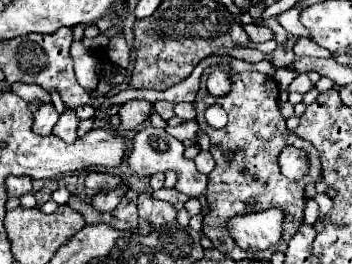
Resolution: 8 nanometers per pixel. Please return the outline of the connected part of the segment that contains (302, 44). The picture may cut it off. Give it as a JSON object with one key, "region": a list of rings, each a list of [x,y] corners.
{"region":[[[297,36],[297,42],[293,46],[293,52],[295,54],[307,54],[307,56],[317,56],[317,58],[331,58],[331,52],[321,48],[319,44],[315,44],[313,40],[309,38],[303,38],[303,36]]]}

